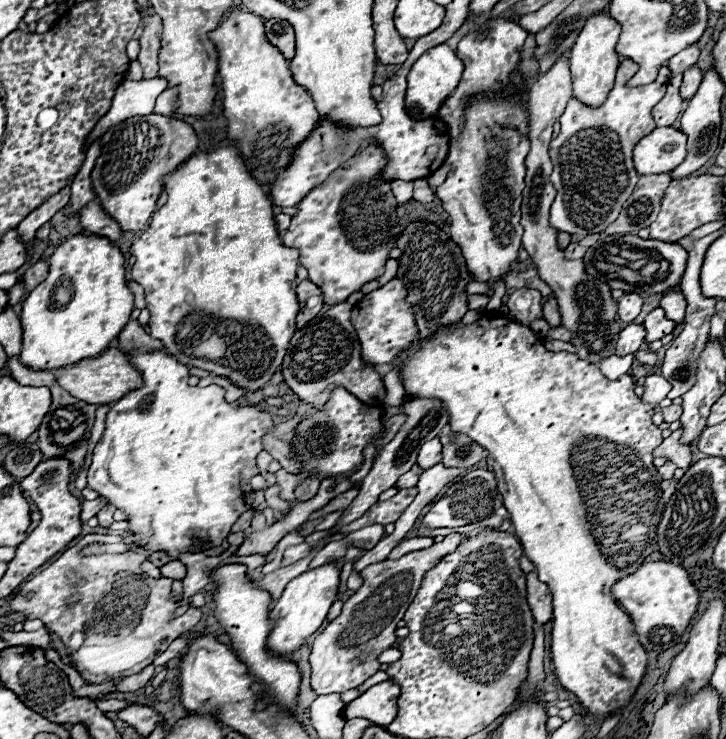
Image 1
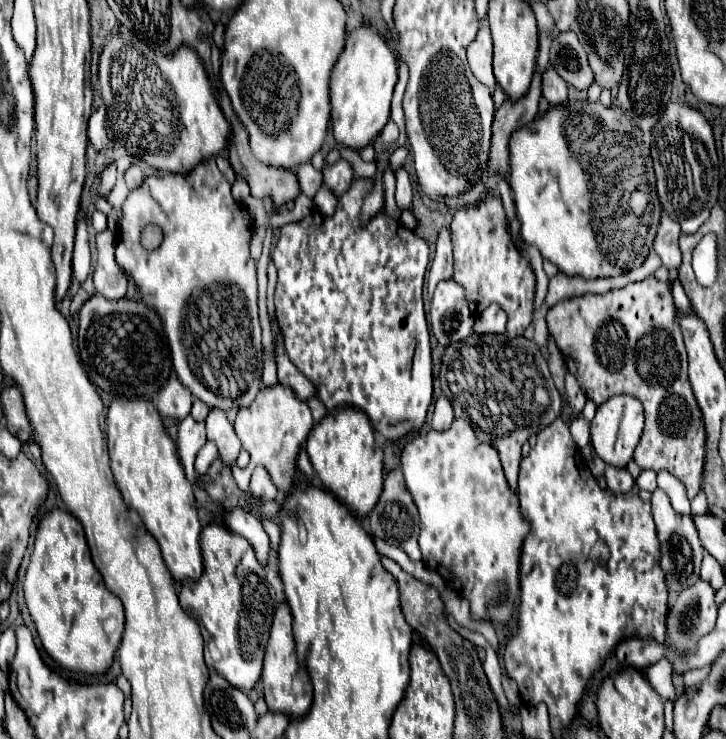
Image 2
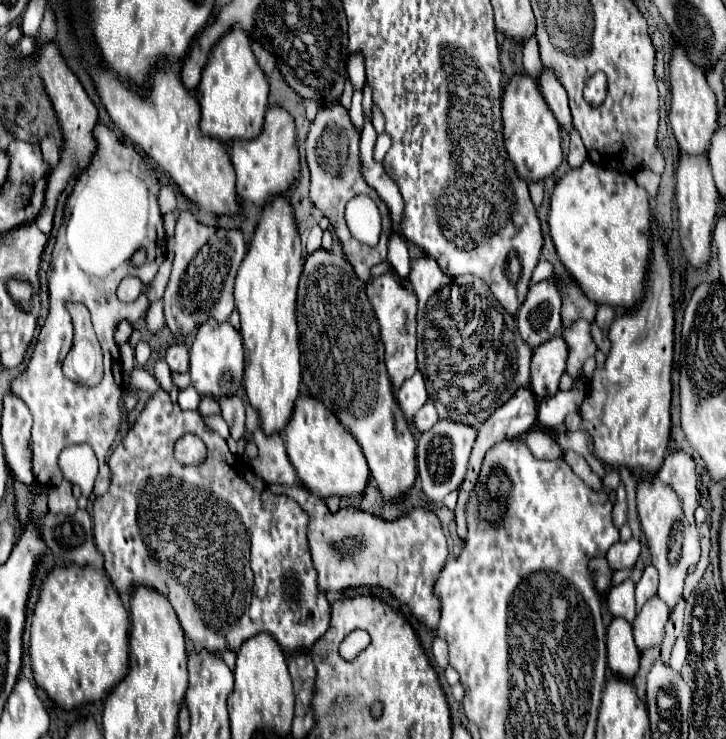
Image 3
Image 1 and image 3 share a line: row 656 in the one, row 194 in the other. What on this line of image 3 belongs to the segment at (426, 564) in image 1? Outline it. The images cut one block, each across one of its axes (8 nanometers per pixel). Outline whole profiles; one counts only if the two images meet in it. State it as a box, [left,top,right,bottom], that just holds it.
[306,102,392,282]

